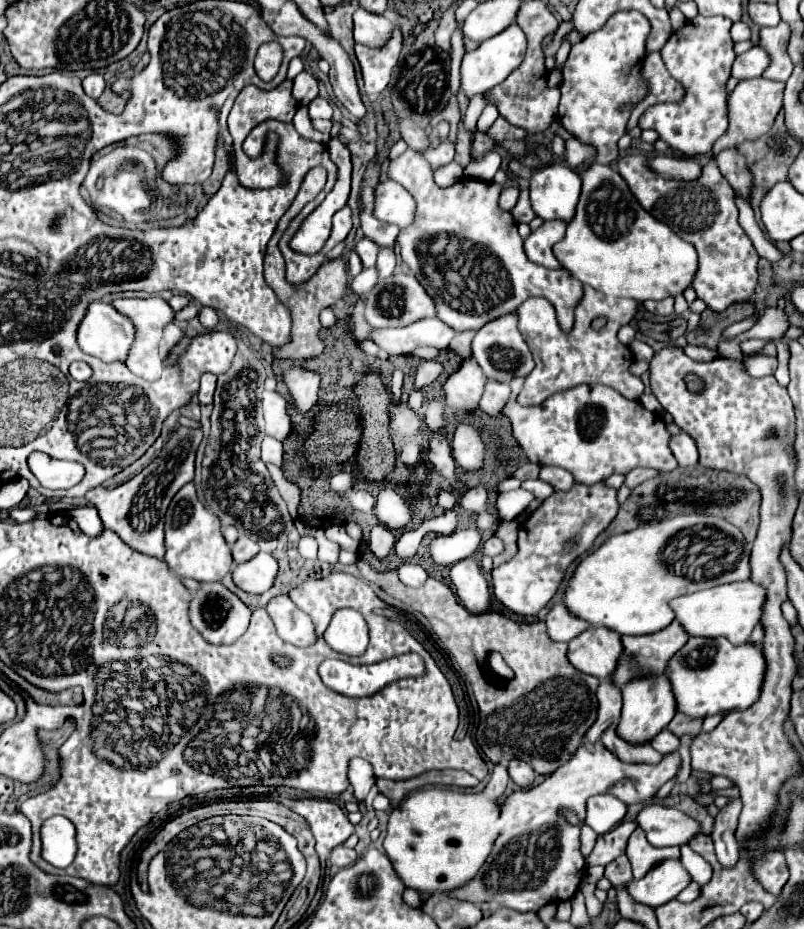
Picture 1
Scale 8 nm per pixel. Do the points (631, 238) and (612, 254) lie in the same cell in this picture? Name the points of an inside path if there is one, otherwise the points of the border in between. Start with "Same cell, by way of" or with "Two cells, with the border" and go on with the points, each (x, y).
Same cell, by way of (619, 244)

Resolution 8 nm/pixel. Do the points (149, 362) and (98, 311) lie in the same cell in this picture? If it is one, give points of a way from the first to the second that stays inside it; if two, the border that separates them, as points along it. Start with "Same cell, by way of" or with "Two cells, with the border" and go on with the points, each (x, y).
Two cells, with the border (112, 304), (117, 309), (117, 312), (129, 317), (135, 327), (136, 338), (131, 346), (126, 362)

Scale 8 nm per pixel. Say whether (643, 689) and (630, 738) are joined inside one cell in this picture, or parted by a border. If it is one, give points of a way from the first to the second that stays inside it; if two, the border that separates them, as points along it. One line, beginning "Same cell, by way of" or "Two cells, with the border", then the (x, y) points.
Same cell, by way of (639, 731)

